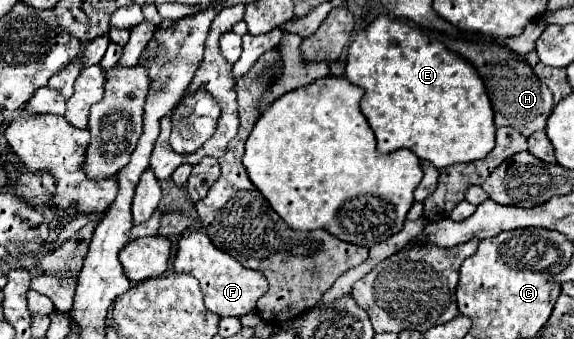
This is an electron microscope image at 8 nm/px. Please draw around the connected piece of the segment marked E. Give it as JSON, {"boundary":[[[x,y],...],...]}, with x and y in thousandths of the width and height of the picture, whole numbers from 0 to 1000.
{"boundary":[[[657,47],[608,136],[601,230],[636,265],[629,289],[629,330],[653,389],[657,442],[667,454],[709,437],[733,472],[747,472],[758,496],[775,496],[838,472],[862,431],[866,378],[859,366],[859,319],[834,212],[807,165],[779,147],[768,118],[744,106],[726,77],[681,59],[678,47]]]}

